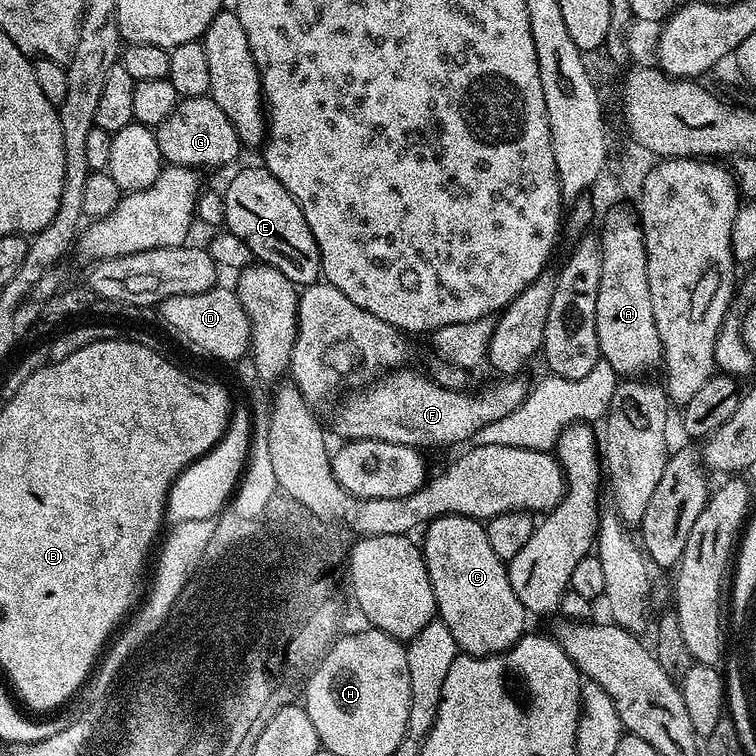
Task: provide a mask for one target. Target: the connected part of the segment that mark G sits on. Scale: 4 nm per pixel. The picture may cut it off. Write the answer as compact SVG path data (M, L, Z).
M185 96L176 105L176 109L154 131L158 138L158 150L162 154L165 165L177 168L224 168L232 164L242 153L242 145L234 126L230 126L230 118L218 107L212 97Z

